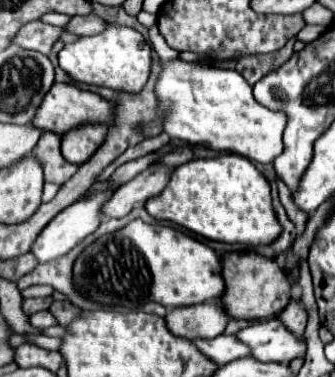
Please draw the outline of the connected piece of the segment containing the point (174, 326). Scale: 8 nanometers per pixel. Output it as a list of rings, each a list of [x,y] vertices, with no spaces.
[[[221,301],[189,305],[189,307],[175,307],[165,315],[169,331],[185,339],[217,337],[225,331],[229,319],[231,317],[225,311]]]

